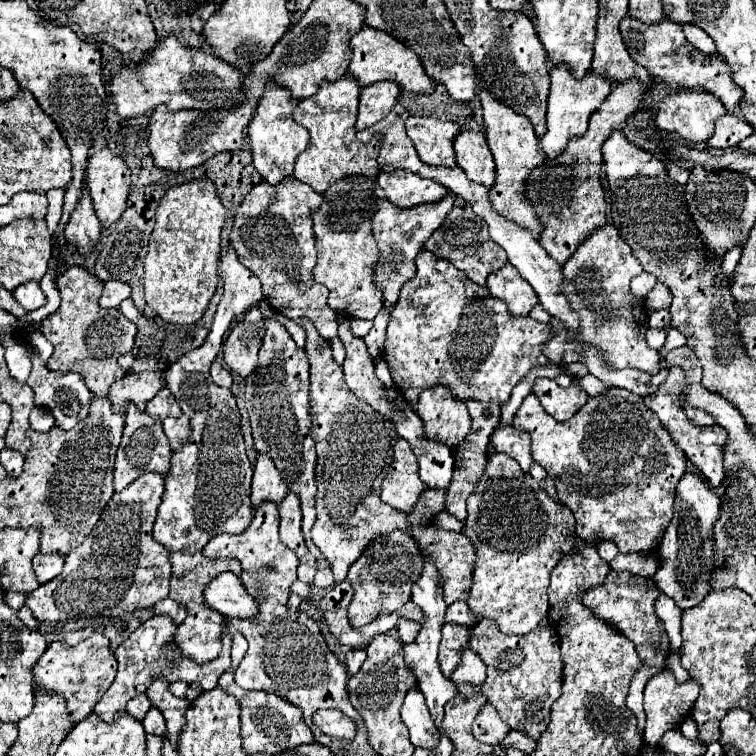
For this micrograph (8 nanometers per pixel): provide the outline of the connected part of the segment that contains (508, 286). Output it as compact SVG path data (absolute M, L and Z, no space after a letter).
M509 262L501 270L487 276L487 288L491 296L505 300L509 310L515 312L515 316L529 314L529 310L537 304L537 294Z

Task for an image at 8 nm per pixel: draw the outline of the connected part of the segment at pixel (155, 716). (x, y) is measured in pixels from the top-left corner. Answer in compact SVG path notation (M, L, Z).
M151 708L145 714L143 726L145 726L145 732L147 734L159 734L159 736L165 734L165 718L163 718L163 714L157 708Z

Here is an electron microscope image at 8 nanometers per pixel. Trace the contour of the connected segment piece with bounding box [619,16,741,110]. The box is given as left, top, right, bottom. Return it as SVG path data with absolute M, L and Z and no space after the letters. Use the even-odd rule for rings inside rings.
M625 16L621 20L619 30L621 30L625 48L631 54L631 58L637 64L641 64L643 68L647 68L653 78L667 82L675 90L703 88L703 90L715 94L725 104L727 110L733 110L741 102L741 90L731 80L729 64L725 64L725 60L721 60L719 56L701 56L701 52L697 52L687 42L681 24L675 24L667 18L663 18L657 24L643 24L637 18Z

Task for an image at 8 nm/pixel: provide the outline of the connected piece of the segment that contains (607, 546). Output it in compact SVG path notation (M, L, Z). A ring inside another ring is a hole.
M599 542L597 550L599 550L599 554L603 556L603 560L605 560L605 562L611 562L611 560L617 556L617 552L619 552L615 542Z

